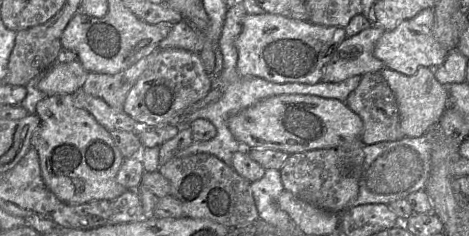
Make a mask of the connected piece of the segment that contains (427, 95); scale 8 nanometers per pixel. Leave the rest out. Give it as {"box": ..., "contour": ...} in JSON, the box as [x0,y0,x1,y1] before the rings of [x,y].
{"box":[380,67,449,137],"contour":[[[420,67],[411,76],[406,76],[389,68],[384,68],[380,73],[396,97],[400,126],[405,137],[421,137],[435,124],[439,123],[449,106],[449,96],[446,86],[439,83],[435,78],[433,68]]]}

